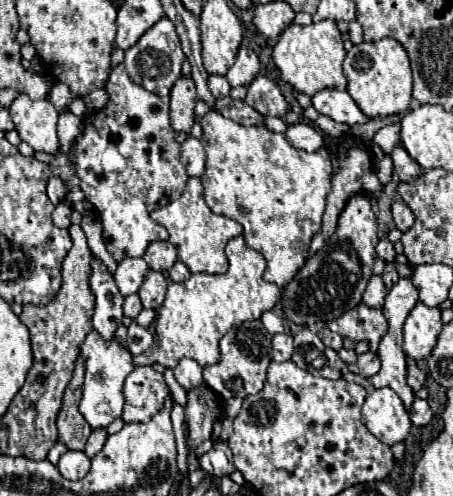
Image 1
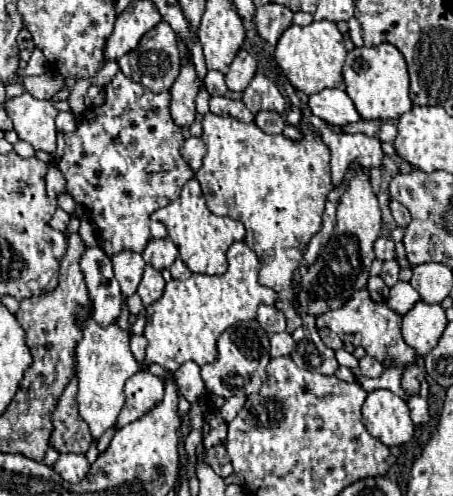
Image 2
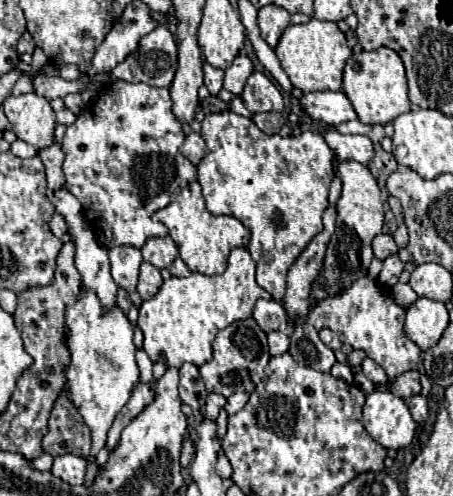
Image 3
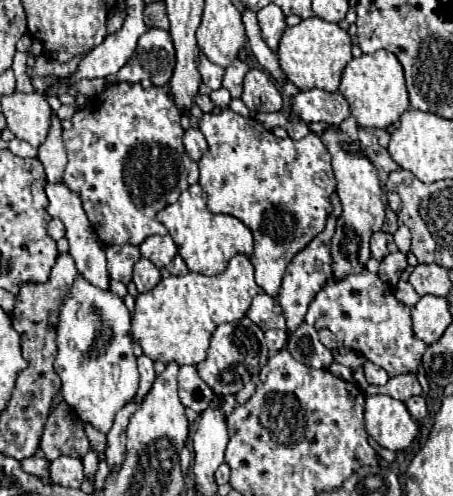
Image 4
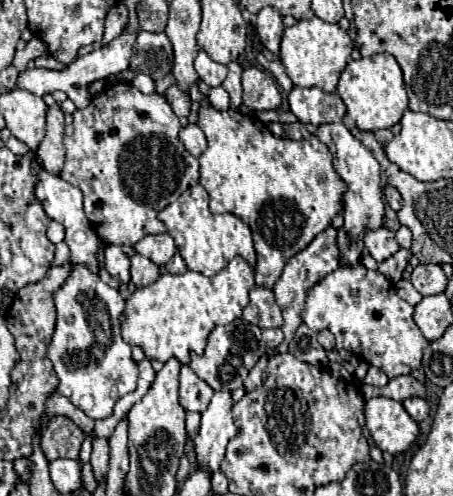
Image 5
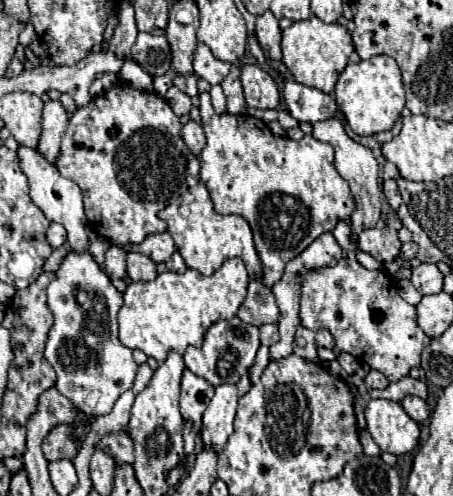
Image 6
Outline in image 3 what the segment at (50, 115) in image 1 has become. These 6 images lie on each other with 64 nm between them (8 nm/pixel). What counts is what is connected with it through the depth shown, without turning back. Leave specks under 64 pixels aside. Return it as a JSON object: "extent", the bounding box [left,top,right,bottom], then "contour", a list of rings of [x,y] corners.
{"extent":[2,92,56,150],"contour":[[[34,92],[8,96],[2,108],[20,140],[32,144],[36,150],[54,144],[56,114],[46,98],[40,98]]]}

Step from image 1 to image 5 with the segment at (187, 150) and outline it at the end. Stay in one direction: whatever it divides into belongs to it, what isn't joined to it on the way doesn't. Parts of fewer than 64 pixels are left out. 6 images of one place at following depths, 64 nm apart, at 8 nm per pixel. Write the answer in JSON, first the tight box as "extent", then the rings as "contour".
{"extent":[180,124,206,158],"contour":[[[188,124],[186,128],[182,128],[180,140],[182,140],[182,144],[186,146],[186,150],[188,150],[192,156],[196,156],[196,158],[206,150],[206,136],[204,136],[204,132],[198,128],[198,124]]]}

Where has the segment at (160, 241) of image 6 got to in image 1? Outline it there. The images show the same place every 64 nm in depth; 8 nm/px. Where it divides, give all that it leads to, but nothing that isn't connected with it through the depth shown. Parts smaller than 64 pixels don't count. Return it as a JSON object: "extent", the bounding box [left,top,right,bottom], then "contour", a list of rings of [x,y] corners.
{"extent":[144,242,176,272],"contour":[[[152,242],[144,254],[146,264],[156,272],[166,272],[176,262],[176,248],[170,242]]]}

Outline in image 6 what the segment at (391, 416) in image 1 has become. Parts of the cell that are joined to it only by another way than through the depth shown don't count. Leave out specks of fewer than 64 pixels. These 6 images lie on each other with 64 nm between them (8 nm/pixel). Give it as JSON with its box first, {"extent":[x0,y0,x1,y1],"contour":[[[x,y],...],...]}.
{"extent":[366,400,418,454],"contour":[[[370,400],[366,406],[366,430],[382,452],[406,454],[418,444],[418,424],[404,412],[400,402]]]}

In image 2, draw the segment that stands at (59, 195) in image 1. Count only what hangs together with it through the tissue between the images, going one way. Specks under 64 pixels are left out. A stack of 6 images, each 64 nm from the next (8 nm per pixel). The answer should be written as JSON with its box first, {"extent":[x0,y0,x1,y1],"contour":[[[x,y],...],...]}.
{"extent":[46,164,66,200],"contour":[[[50,164],[48,174],[46,174],[46,190],[48,190],[50,200],[56,200],[58,194],[66,192],[66,180],[64,180],[62,172],[58,170],[58,166],[54,166],[54,164]]]}

